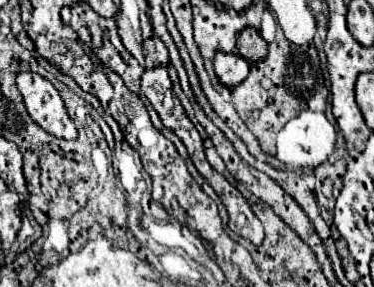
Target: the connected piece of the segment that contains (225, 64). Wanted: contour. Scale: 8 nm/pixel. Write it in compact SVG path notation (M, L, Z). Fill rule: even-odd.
M215 54L213 66L215 74L227 88L237 86L249 74L249 62L245 58L239 58L239 54Z

